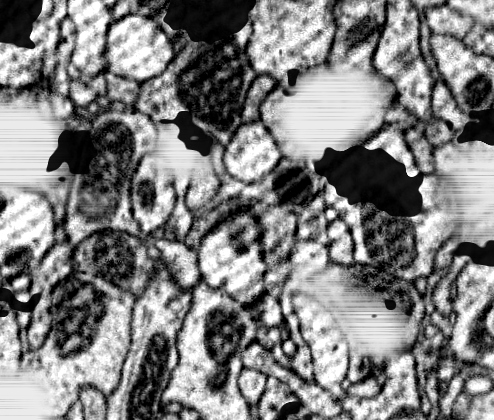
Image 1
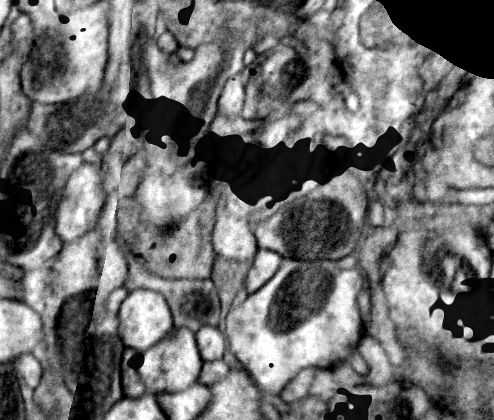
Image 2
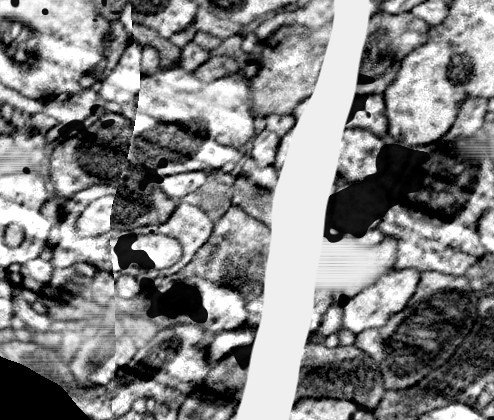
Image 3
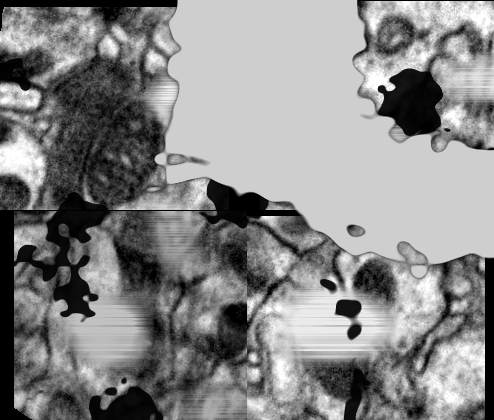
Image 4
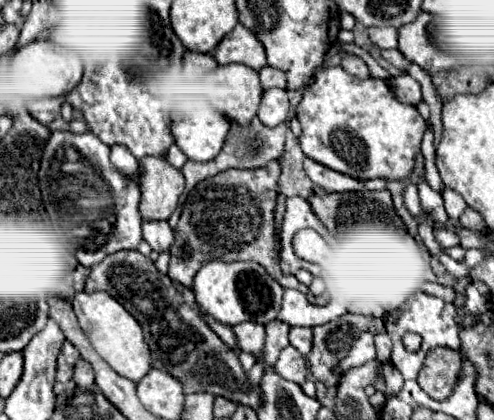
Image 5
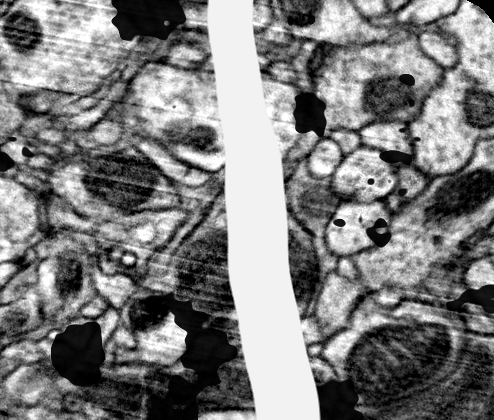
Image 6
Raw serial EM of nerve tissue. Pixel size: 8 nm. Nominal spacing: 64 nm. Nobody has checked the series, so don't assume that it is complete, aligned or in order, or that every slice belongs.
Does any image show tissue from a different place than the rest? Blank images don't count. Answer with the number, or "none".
none

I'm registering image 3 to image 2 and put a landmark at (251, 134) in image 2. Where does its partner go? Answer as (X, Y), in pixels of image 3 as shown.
(121, 307)

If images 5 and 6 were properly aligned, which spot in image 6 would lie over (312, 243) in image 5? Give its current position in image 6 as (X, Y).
(144, 230)

